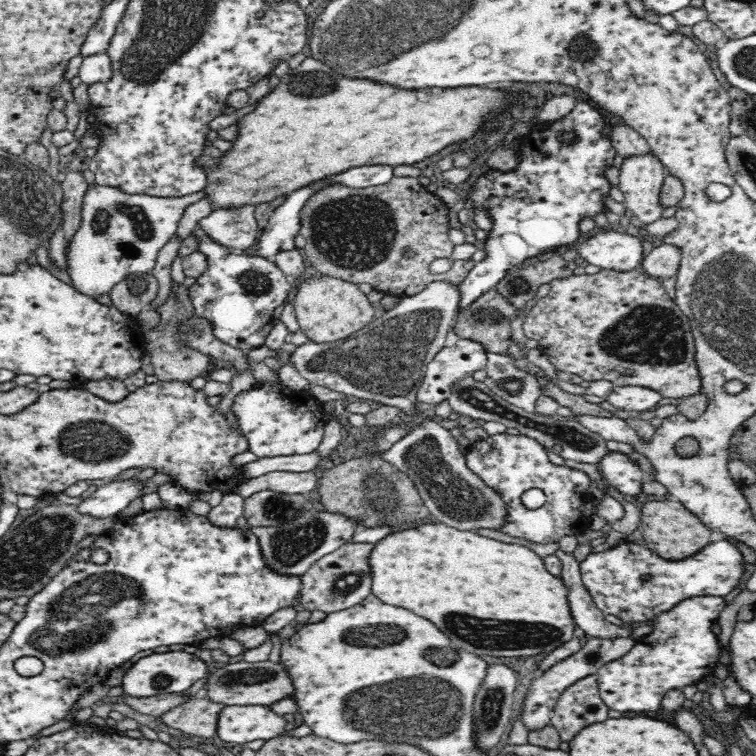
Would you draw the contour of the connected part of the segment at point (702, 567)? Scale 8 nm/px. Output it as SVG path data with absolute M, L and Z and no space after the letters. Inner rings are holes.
M721 539L714 540L714 544L707 544L692 556L682 560L666 560L645 545L638 545L632 541L618 543L599 553L590 553L579 564L581 580L589 591L596 607L605 614L610 614L624 621L624 623L643 623L654 619L660 612L668 612L682 600L692 596L725 597L738 586L742 576L743 556L733 543Z

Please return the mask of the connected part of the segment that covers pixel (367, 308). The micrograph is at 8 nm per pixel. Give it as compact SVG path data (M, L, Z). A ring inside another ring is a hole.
M310 270L305 280L298 282L292 298L299 331L314 342L330 342L350 336L366 326L373 318L372 305L357 284L320 271Z

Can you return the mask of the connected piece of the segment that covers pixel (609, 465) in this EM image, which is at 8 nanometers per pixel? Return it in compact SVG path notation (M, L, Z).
M610 452L597 463L605 477L623 494L640 494L641 482L645 479L642 469L631 462L630 456Z

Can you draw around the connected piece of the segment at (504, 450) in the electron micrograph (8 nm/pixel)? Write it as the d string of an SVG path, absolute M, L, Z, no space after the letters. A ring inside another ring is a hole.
M497 433L470 442L469 450L463 453L465 467L469 468L469 471L475 474L482 481L482 484L486 484L488 488L497 492L505 506L505 519L497 528L498 532L508 534L512 538L519 538L522 542L544 546L544 544L560 542L564 536L580 534L588 529L588 522L595 512L593 497L590 493L592 479L584 470L552 463L549 456L546 455L546 448L539 440L526 435ZM530 488L538 488L546 496L544 504L539 508L527 508L520 499L520 496Z

